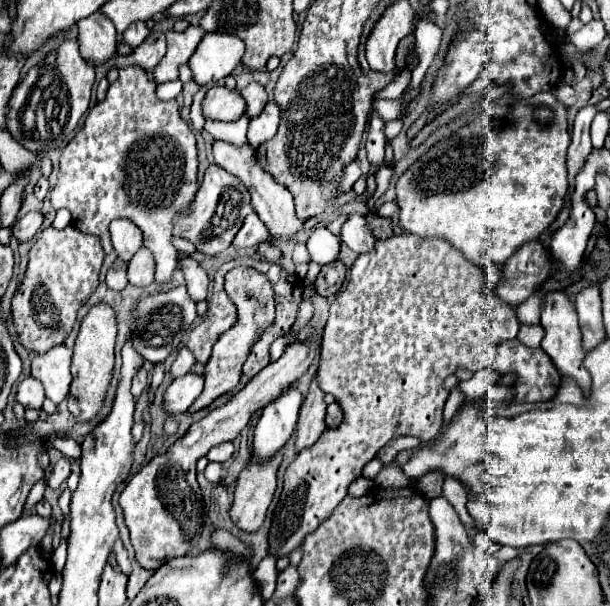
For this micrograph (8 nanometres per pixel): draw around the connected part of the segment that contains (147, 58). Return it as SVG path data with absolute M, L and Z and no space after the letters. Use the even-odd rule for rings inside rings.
M153 31L131 55L122 56L117 54L114 68L121 69L131 65L139 65L145 71L151 71L161 57L165 55L165 33L163 31Z

